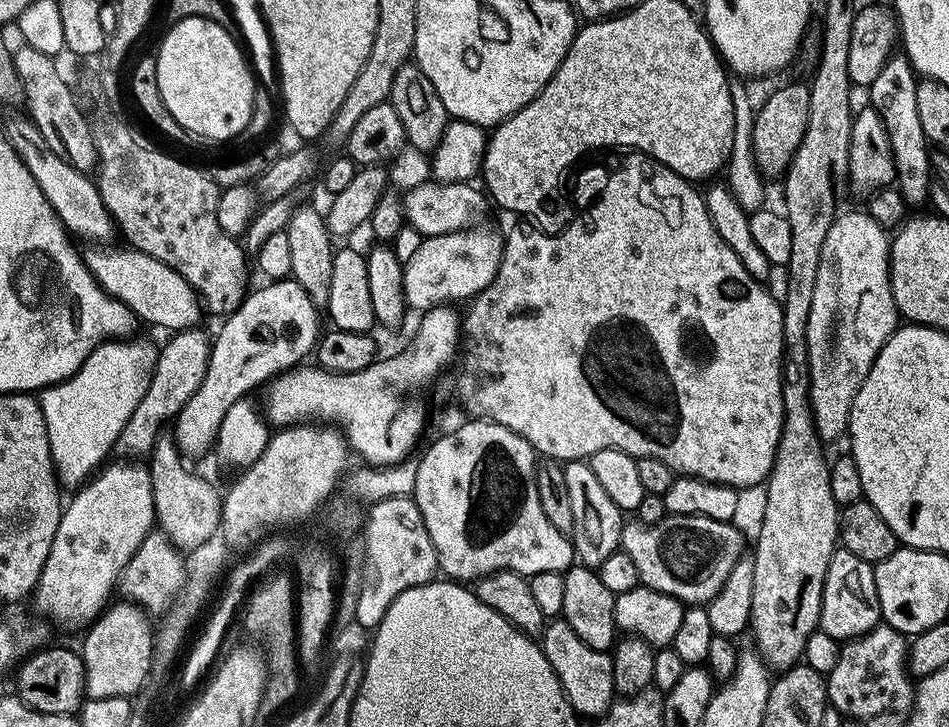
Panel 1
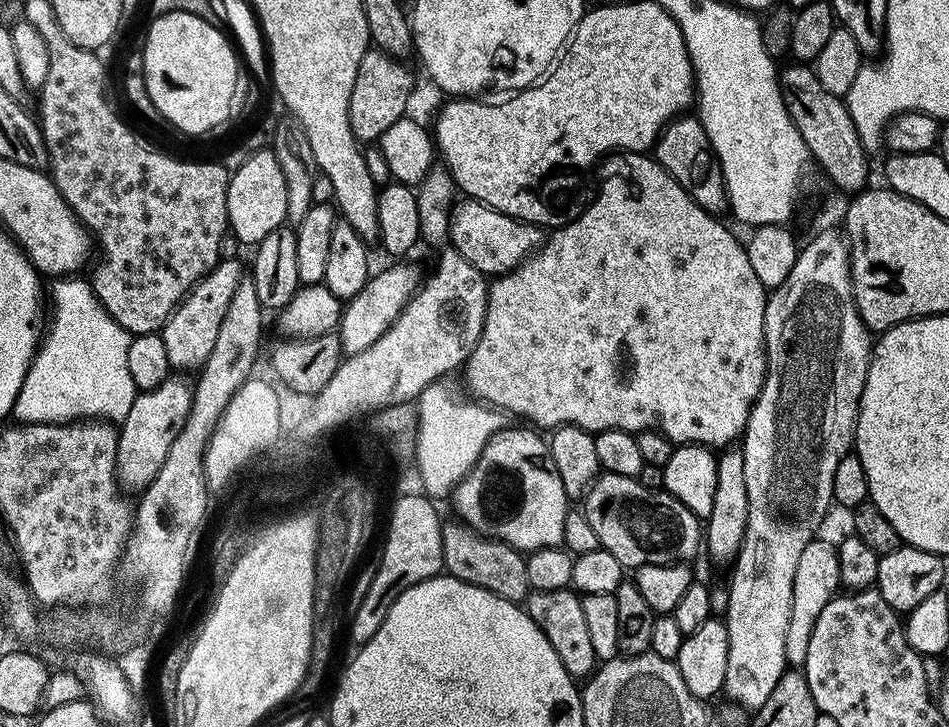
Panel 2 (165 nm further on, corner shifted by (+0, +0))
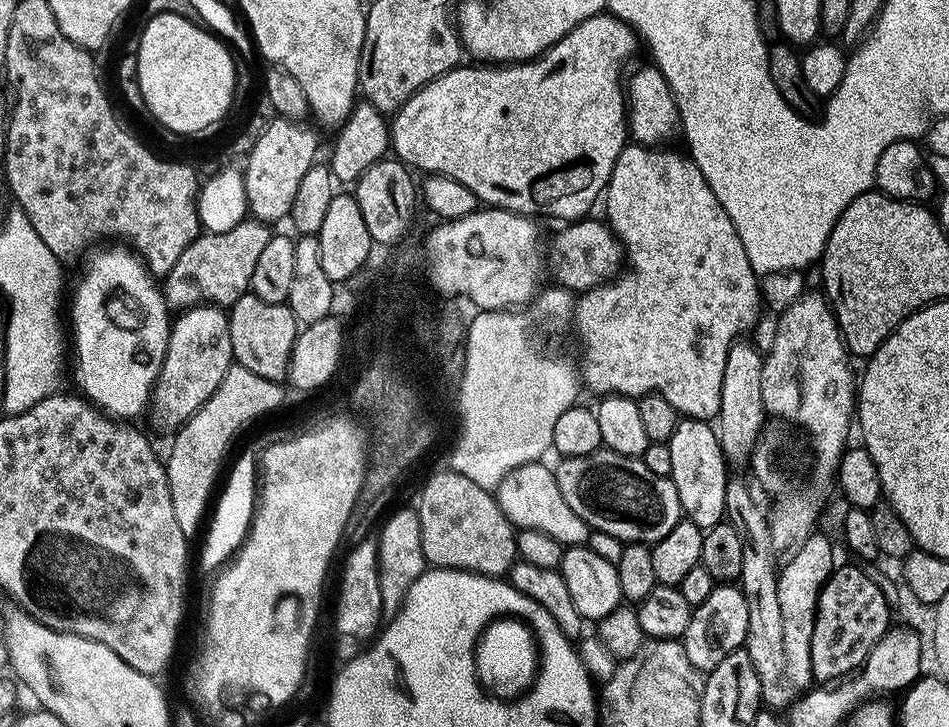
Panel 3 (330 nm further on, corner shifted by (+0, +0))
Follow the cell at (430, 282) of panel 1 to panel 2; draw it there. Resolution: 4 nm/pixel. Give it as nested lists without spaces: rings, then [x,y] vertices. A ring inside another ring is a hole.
[[[396,262],[393,268],[384,268],[380,273],[369,275],[366,286],[362,286],[362,290],[358,290],[355,298],[347,301],[343,305],[342,315],[338,325],[338,335],[340,338],[340,347],[345,353],[351,354],[366,350],[376,339],[386,334],[388,328],[403,313],[404,307],[411,302],[413,296],[417,293],[422,284],[420,272],[412,264],[404,264],[408,262]]]

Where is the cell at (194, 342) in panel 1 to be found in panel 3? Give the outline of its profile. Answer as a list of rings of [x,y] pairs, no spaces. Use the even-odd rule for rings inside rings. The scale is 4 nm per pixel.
[[[245,218],[238,226],[225,232],[205,231],[186,248],[182,258],[174,264],[174,270],[163,277],[162,291],[169,309],[197,308],[199,304],[214,304],[218,308],[231,309],[232,304],[252,287],[254,265],[257,264],[266,242],[274,235],[267,223],[255,218]]]

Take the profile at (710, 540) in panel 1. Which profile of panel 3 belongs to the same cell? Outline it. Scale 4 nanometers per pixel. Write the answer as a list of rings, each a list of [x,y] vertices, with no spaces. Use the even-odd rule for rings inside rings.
[[[601,446],[585,456],[566,456],[559,462],[561,464],[555,465],[554,468],[558,490],[562,490],[562,498],[566,498],[566,503],[569,504],[570,510],[574,510],[574,514],[578,514],[578,518],[582,518],[582,522],[586,522],[593,533],[601,532],[604,536],[613,536],[614,539],[620,540],[619,543],[621,545],[646,544],[651,546],[657,544],[662,538],[666,538],[666,534],[670,534],[670,530],[674,530],[674,526],[678,526],[678,522],[682,519],[680,503],[678,502],[678,490],[674,490],[674,482],[669,477],[659,476],[651,473],[650,470],[646,470],[643,459],[623,456],[614,450]]]

